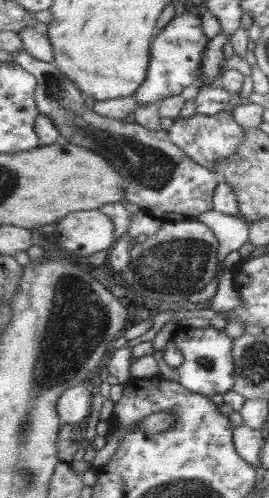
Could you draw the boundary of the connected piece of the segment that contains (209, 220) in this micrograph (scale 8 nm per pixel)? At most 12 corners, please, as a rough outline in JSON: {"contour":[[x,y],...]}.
{"contour":[[215,209],[194,217],[213,228],[220,261],[250,242],[250,222]]}

